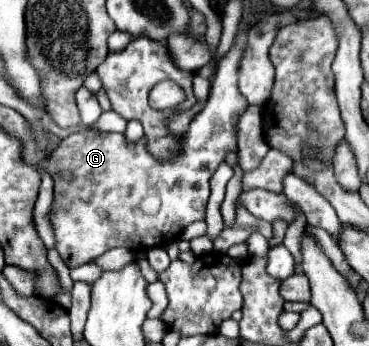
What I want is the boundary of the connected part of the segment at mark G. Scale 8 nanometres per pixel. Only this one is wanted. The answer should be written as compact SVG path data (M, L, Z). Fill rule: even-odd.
M247 19L247 23L241 25L233 47L219 61L209 91L211 97L181 137L181 157L157 161L147 151L145 139L127 145L121 133L81 131L63 139L53 151L51 161L45 161L45 169L55 179L55 197L49 209L55 249L69 269L113 247L143 251L155 245L167 245L175 241L189 223L205 219L211 193L209 179L225 161L227 151L237 151L235 123L247 109L247 101L237 89L237 63L245 51L247 27L253 23L255 19ZM65 173L73 175L69 183L65 181Z

